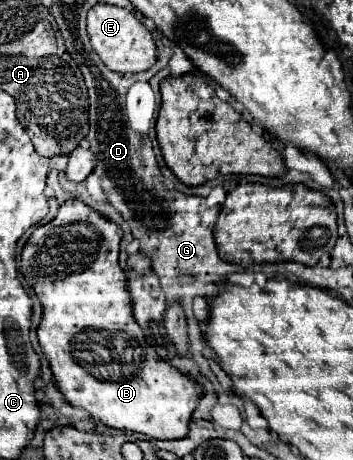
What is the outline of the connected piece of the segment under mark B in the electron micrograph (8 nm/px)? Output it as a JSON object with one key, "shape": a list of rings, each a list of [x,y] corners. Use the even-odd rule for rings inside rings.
{"shape":[[[65,201],[61,207],[59,207],[59,213],[53,221],[45,223],[45,225],[39,225],[31,237],[27,239],[25,247],[23,247],[23,253],[21,253],[21,273],[23,277],[27,279],[27,283],[31,283],[35,295],[39,297],[41,305],[43,305],[43,317],[41,317],[41,323],[37,327],[37,337],[39,337],[39,345],[49,361],[49,367],[51,367],[51,373],[55,377],[55,383],[57,383],[57,389],[61,391],[61,395],[65,397],[65,401],[69,405],[73,405],[75,409],[81,409],[81,411],[87,411],[93,419],[101,421],[103,425],[107,427],[113,427],[113,429],[121,429],[121,431],[135,431],[135,433],[143,433],[147,437],[153,437],[153,439],[181,439],[187,435],[187,429],[189,429],[189,419],[191,419],[191,413],[197,405],[197,399],[199,395],[203,393],[203,389],[189,377],[185,377],[183,373],[179,373],[177,369],[173,369],[167,361],[163,361],[151,347],[147,349],[147,343],[143,339],[143,331],[139,329],[137,321],[133,319],[133,311],[131,311],[131,299],[127,295],[127,289],[125,289],[125,283],[127,283],[127,277],[125,273],[121,271],[117,259],[119,259],[119,241],[121,241],[121,235],[123,231],[119,229],[119,225],[107,221],[103,215],[99,215],[97,211],[93,211],[91,207],[87,207],[85,203],[81,201]]]}

